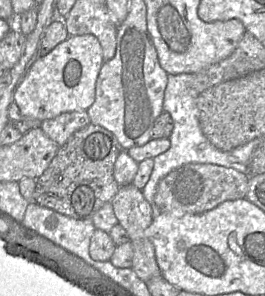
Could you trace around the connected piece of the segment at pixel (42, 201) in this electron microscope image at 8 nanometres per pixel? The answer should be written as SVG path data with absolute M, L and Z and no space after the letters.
M89 123L60 146L45 172L36 179L34 202L68 217L91 220L120 189L114 177L115 162L122 151L116 137L107 129Z

